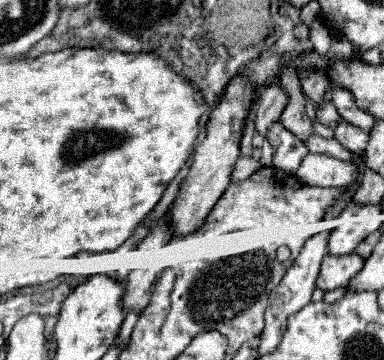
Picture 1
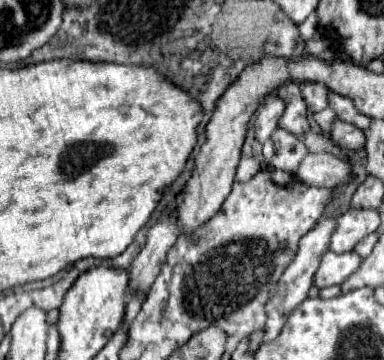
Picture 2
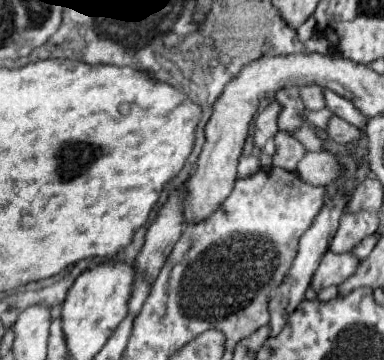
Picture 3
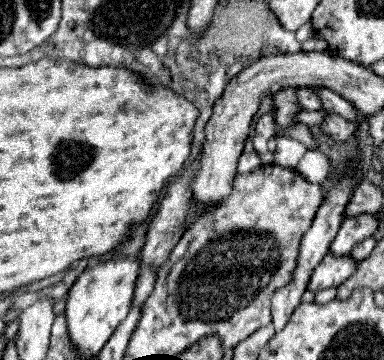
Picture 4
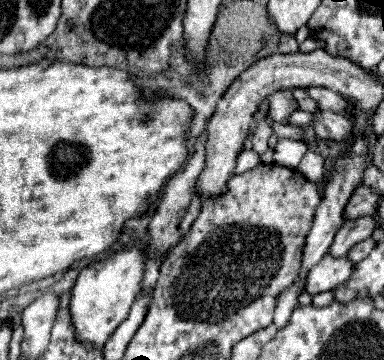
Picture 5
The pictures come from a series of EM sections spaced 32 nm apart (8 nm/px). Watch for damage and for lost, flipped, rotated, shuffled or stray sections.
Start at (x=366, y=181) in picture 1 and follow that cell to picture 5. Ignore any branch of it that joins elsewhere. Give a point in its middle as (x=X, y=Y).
(x=364, y=202)

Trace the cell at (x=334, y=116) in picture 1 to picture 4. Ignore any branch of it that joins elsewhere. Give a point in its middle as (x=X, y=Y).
(x=305, y=118)

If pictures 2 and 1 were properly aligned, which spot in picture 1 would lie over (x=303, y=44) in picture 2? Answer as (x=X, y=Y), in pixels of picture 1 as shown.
(x=302, y=34)

